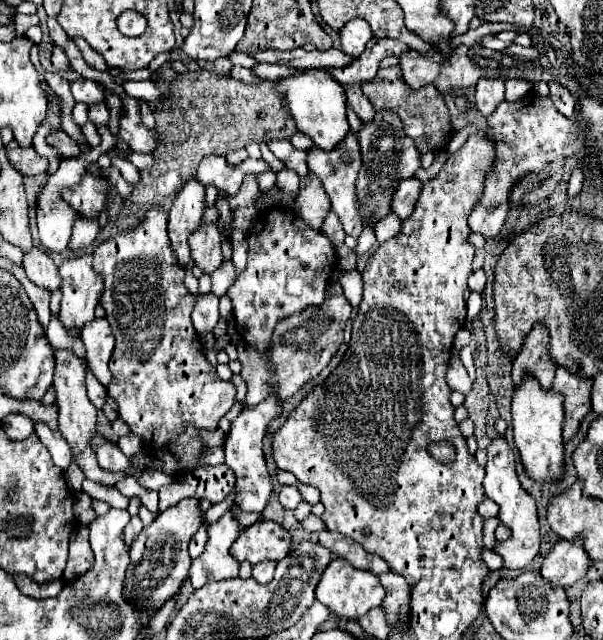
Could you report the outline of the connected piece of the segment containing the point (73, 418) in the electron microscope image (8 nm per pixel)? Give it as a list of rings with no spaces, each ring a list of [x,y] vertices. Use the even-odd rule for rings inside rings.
[[[55,351],[53,387],[57,393],[57,407],[59,407],[59,431],[65,437],[65,441],[69,443],[69,447],[73,451],[73,459],[81,467],[85,477],[95,483],[115,487],[117,481],[123,479],[123,473],[107,473],[105,469],[99,469],[95,451],[91,447],[91,437],[97,431],[97,409],[93,407],[93,403],[89,401],[87,391],[85,391],[85,371],[87,371],[85,363],[71,351]]]

